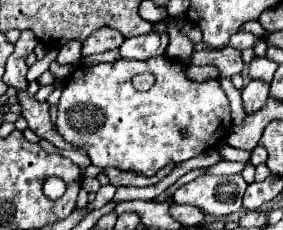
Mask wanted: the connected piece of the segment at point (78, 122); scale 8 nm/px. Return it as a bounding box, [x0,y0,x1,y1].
[58,56,232,176]

